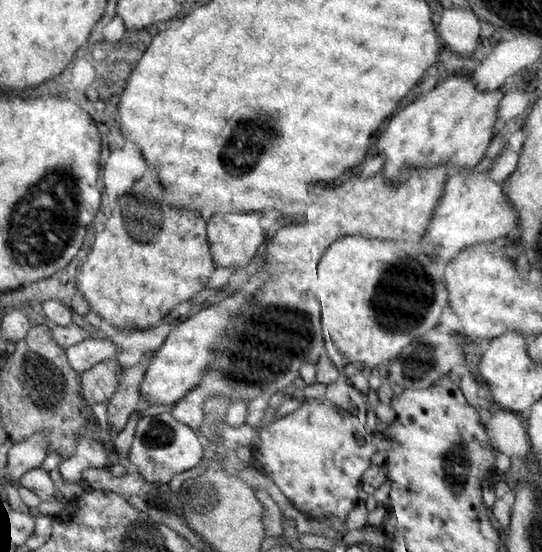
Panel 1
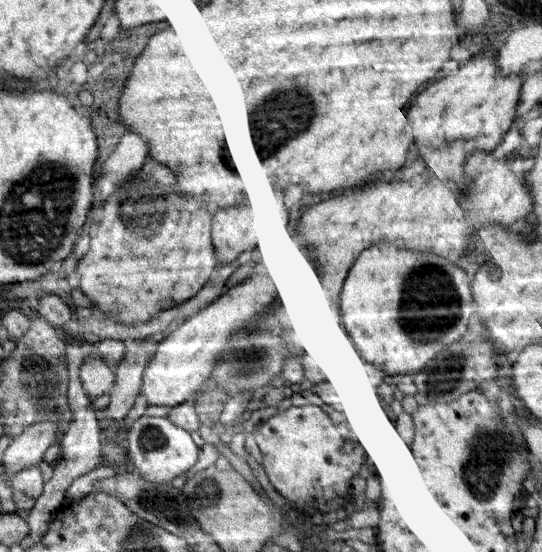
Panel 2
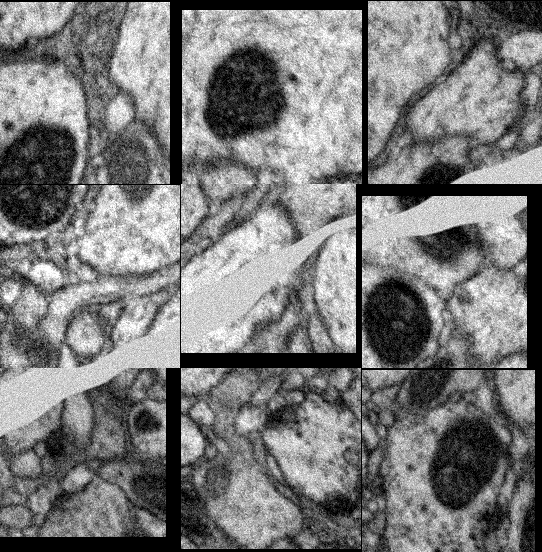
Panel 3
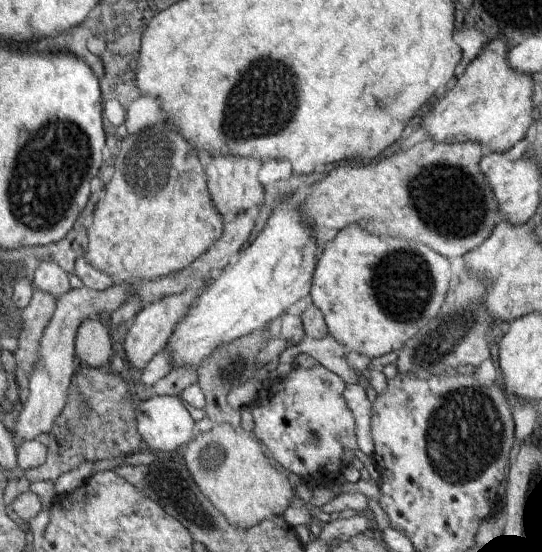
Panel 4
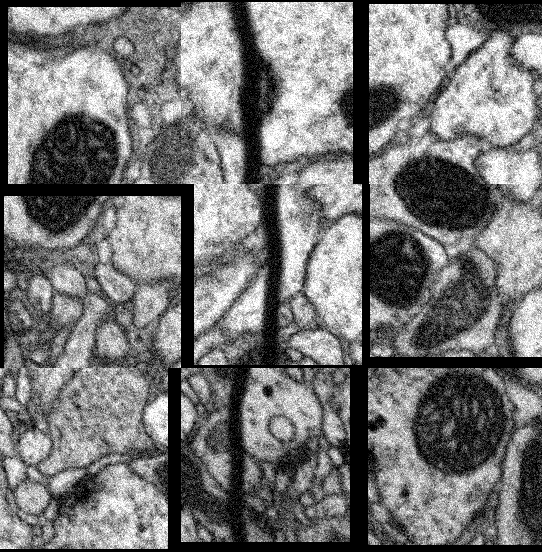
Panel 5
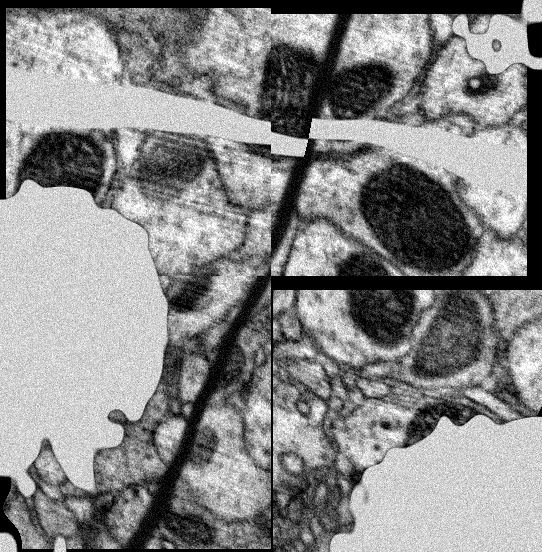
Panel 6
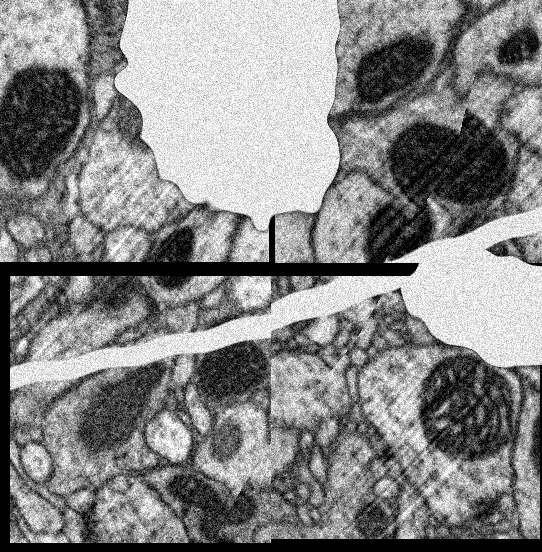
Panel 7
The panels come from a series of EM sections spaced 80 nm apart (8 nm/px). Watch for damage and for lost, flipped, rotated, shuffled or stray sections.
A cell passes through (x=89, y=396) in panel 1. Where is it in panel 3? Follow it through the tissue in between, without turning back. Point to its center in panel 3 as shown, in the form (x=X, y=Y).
(x=84, y=335)

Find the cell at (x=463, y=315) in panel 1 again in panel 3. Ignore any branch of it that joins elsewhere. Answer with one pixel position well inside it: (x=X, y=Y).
(x=494, y=310)

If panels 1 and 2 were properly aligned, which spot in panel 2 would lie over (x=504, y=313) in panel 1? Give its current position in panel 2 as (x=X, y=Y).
(x=530, y=333)

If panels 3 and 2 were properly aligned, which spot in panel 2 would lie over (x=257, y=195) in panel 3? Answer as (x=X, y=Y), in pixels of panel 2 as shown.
(x=290, y=223)

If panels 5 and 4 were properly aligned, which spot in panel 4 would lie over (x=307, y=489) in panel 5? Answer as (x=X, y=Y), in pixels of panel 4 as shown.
(x=336, y=500)

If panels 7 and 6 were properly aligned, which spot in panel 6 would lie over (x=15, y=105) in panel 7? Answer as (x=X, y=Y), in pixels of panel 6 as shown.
(x=38, y=158)

